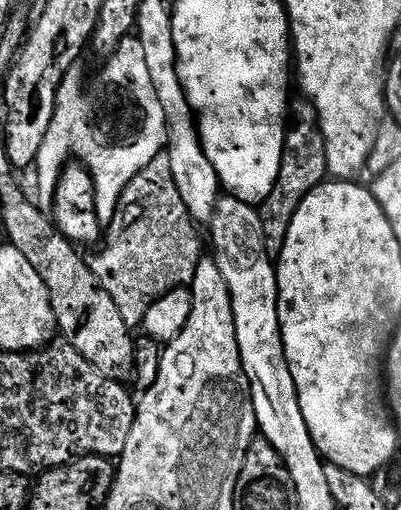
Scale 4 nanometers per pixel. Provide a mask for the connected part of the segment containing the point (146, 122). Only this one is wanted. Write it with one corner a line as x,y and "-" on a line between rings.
136,35
124,37
106,61
109,62
101,73
101,85
113,93
113,117
103,102
93,102
92,95
81,86
80,72
68,73
59,87
53,122
35,166
40,200
49,203
61,182
63,170
70,164
69,157
78,157
81,160
78,162
93,177
93,185
97,188
97,214
103,223
112,222
131,179
135,179
151,159
166,152
169,139
167,119
151,83
143,43
139,43

